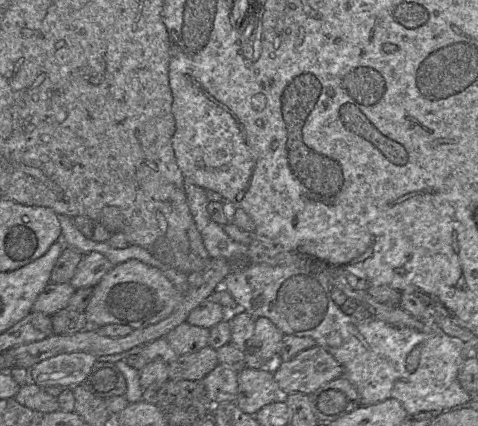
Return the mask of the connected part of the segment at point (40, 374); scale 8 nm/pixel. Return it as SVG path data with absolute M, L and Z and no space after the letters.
M85 352L63 353L37 363L30 375L41 387L73 388L85 380L96 361L95 356Z

